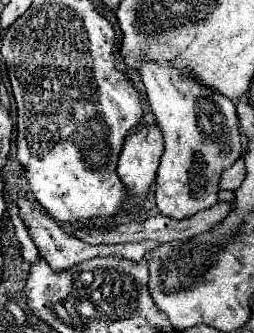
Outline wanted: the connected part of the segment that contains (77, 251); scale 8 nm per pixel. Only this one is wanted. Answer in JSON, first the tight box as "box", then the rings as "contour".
{"box":[16,192,160,270],"contour":[[[18,192],[18,200],[16,200],[18,208],[20,208],[20,218],[22,222],[26,224],[34,244],[38,246],[40,250],[40,256],[54,268],[54,270],[66,270],[68,266],[74,266],[82,260],[88,260],[88,258],[94,258],[94,256],[124,256],[124,258],[132,258],[136,262],[140,262],[146,254],[146,250],[154,250],[160,246],[160,242],[156,240],[144,240],[144,242],[134,242],[134,244],[98,244],[98,246],[92,246],[92,244],[86,244],[82,242],[80,238],[72,236],[72,234],[66,234],[66,230],[54,220],[50,218],[44,208],[34,200],[30,198],[26,192]]]}

